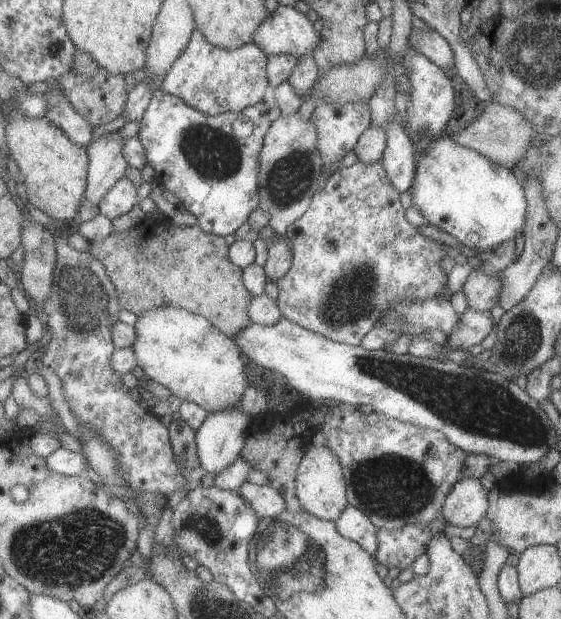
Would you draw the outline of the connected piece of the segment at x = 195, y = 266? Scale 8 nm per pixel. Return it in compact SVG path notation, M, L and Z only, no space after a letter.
M161 217L159 219L148 219L147 222L144 222L140 227L136 227L134 230L122 232L115 230L106 240L103 240L102 242L93 242L90 246L91 248L89 252L94 254L100 262L105 264L109 275L115 282L122 309L132 312L137 317L143 315L146 311L150 311L152 307L182 306L182 308L188 308L190 312L211 320L212 324L215 324L226 336L232 338L235 338L236 335L242 332L243 328L250 327L253 323L253 320L249 315L249 306L254 296L250 290L248 290L248 287L244 282L243 268L240 268L232 262L226 238L206 232L199 224L194 224L192 226L176 225L172 223L171 219Z

